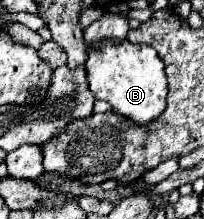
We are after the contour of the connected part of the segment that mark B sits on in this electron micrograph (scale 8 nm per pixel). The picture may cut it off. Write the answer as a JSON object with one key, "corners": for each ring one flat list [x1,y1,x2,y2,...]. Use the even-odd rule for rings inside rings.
{"corners":[[125,39,119,41,119,45,105,43,101,51,89,51,85,69,95,99,107,101,111,109,127,121,145,127,163,115,167,107,167,77,163,61,153,47,133,45]]}

